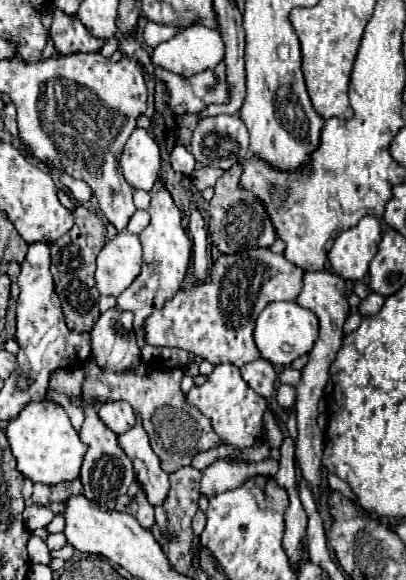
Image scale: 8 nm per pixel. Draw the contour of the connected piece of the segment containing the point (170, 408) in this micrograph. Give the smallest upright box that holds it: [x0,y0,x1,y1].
[83,360,221,474]

